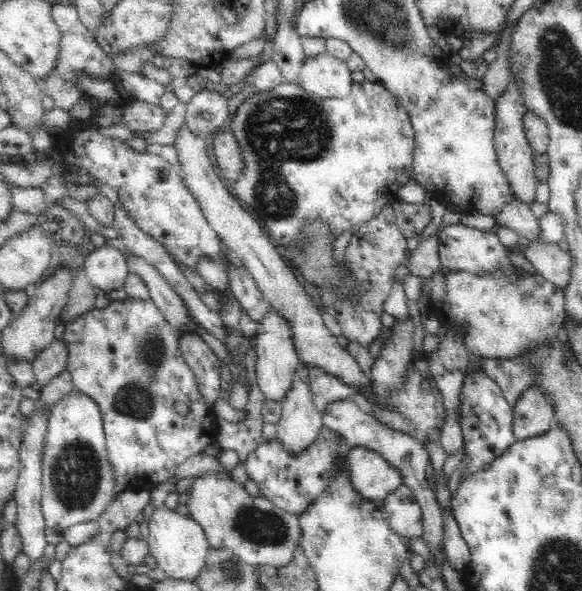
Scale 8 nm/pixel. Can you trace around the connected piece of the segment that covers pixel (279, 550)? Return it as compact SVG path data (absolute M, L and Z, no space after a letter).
M229 471L218 473L194 477L187 489L188 516L201 525L208 546L233 551L236 557L256 568L259 565L287 566L292 561L293 551L301 545L298 516L275 506L263 495L256 498L247 493L243 486L232 480Z

